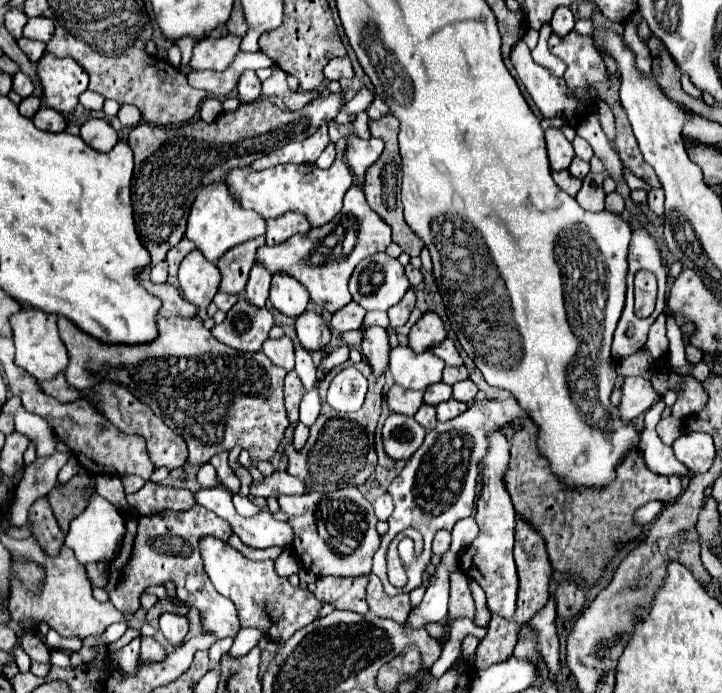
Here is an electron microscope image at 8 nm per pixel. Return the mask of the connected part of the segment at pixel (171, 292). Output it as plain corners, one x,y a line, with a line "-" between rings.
139,278
139,284
141,284
149,294
157,296
157,298
163,302
161,308
159,308
159,312
157,312
157,316
185,316
185,318
197,316
197,308
195,308
191,302
187,302
187,300
177,292
175,286
171,286
171,284
153,284
153,282
149,282
147,278
145,278
145,280

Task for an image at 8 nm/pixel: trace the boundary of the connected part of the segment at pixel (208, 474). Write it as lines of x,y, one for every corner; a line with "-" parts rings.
210,463
201,466
197,474
197,480
204,489
215,487
217,482
220,482
217,478
216,469

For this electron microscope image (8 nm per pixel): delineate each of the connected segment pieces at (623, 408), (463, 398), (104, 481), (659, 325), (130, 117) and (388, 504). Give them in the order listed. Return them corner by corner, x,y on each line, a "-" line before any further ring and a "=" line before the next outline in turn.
627,376
621,386
621,402
617,404
621,422
629,424
631,420
635,420
639,414
647,412
657,398
659,396
649,380
639,376
=
471,380
457,382
457,384
453,386
453,398
459,400
459,402
467,402
467,404
469,404
469,402
473,402
475,394
477,394
477,386
475,386
=
98,474
95,477
96,492
107,498
111,504
115,504
121,512
127,510
125,504
125,492
123,492
123,484
119,476
111,476
109,474
=
662,313
652,324
645,348
650,352
652,357
657,360
667,353
669,340
666,335
666,314
=
121,106
119,108
119,114
117,114
117,118
119,118
119,122
123,124
123,126
129,126
129,128
133,128
133,126
137,126
139,122
141,122
141,112
135,108
135,106
=
383,494
381,498
377,498
373,502
373,508
375,508
375,516
379,520
389,520
389,516
393,512
393,500
391,500
391,496
389,494

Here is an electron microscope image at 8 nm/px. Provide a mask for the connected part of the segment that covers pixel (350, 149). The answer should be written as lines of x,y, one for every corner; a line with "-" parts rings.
357,136
347,138
347,164
357,176
357,186
363,188
365,184
365,172
367,168
381,156
383,152
383,140
369,138
361,140

